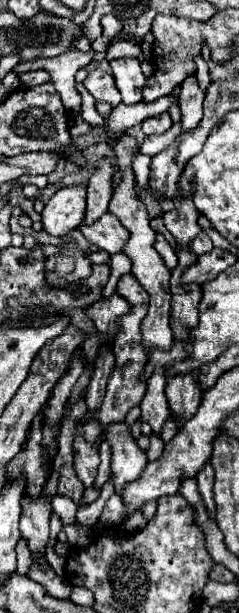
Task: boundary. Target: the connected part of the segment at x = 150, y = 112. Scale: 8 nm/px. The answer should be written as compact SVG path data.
M163 96L163 98L157 98L155 102L137 102L131 106L121 102L113 108L113 112L105 120L109 124L109 130L117 136L117 132L127 132L127 128L131 128L151 116L167 112L173 104L177 104L177 100L173 96Z

